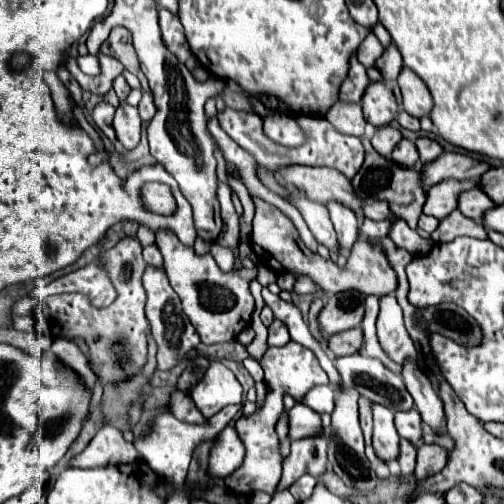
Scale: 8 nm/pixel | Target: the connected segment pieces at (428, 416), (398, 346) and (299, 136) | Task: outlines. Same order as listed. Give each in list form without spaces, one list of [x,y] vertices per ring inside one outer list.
[[[414,361],[404,363],[404,385],[408,393],[414,399],[416,411],[422,415],[422,421],[434,431],[442,433],[444,431],[444,409],[438,393],[432,389],[428,377],[422,373],[422,369]]]
[[[394,295],[380,297],[380,315],[378,315],[378,339],[384,351],[390,355],[392,361],[403,364],[406,359],[419,362],[419,352],[410,339],[404,321],[402,321],[402,307],[398,305]]]
[[[292,115],[282,117],[264,117],[264,133],[286,147],[300,147],[304,145],[304,131],[296,123]]]

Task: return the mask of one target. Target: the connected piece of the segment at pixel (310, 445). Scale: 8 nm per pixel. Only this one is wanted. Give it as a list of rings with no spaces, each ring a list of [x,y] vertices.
[[[324,433],[292,441],[292,453],[284,461],[284,473],[278,489],[290,487],[304,473],[324,473],[328,467],[326,449],[328,449],[328,439]]]

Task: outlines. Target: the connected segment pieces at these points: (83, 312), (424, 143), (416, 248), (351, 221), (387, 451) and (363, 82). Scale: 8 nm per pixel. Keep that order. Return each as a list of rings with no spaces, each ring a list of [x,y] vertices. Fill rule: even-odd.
[[[122,239],[108,253],[102,253],[102,267],[110,273],[110,281],[118,293],[116,301],[110,307],[96,309],[86,295],[66,293],[48,297],[48,307],[52,317],[60,323],[62,335],[68,339],[82,337],[86,343],[94,343],[94,353],[88,353],[88,361],[102,385],[120,385],[132,375],[140,373],[148,361],[148,319],[144,315],[146,293],[142,287],[142,273],[146,263],[142,259],[142,245],[136,239]],[[118,369],[122,375],[118,375]]]
[[[418,137],[416,139],[416,149],[420,153],[420,163],[430,163],[442,153],[442,147],[436,141],[430,141],[428,137]]]
[[[398,219],[392,221],[392,229],[388,233],[388,237],[402,249],[406,249],[408,253],[412,255],[424,255],[430,251],[432,247],[432,241],[430,239],[424,239],[420,237],[414,229],[408,227],[408,223],[404,223],[404,219]]]
[[[336,201],[324,203],[328,209],[328,215],[332,217],[332,225],[338,233],[338,241],[342,245],[342,253],[350,255],[352,245],[358,241],[358,219],[352,209],[346,209],[346,205],[340,205]]]
[[[372,403],[372,417],[374,417],[374,439],[372,445],[376,455],[382,461],[394,461],[398,457],[398,433],[394,427],[394,411],[386,409],[384,405]]]
[[[357,52],[352,54],[352,67],[350,67],[350,73],[346,77],[346,81],[342,83],[340,87],[340,101],[352,101],[352,103],[358,103],[368,87],[370,79],[366,75],[366,69],[364,65],[360,65],[357,59]]]

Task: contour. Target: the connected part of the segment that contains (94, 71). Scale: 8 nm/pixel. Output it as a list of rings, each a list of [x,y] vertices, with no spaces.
[[[94,55],[78,57],[78,67],[80,67],[86,75],[98,75],[98,59],[96,59]]]

